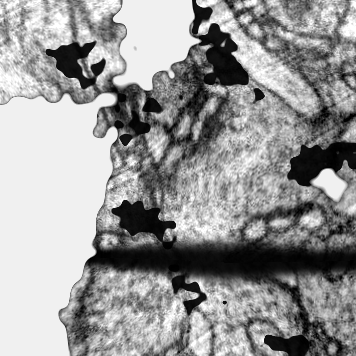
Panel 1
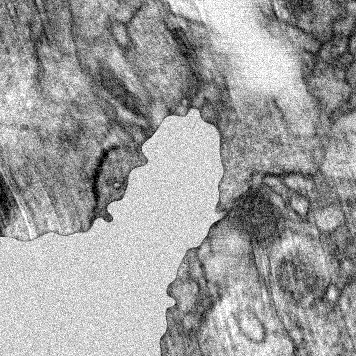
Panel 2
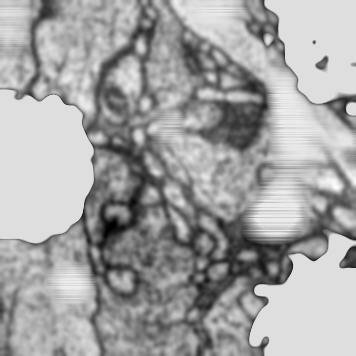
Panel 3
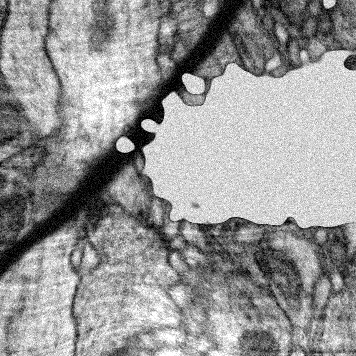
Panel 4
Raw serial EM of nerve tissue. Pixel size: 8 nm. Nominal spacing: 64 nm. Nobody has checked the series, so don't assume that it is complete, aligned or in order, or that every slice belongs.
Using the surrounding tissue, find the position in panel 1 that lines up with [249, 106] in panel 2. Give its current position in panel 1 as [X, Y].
[257, 112]

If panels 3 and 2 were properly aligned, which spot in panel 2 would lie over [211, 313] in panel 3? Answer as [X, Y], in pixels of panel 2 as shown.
[210, 327]

